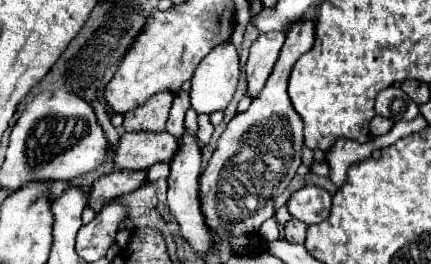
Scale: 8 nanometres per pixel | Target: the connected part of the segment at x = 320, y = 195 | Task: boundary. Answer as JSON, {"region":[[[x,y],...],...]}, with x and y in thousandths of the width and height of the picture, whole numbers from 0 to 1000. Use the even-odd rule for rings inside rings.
{"region":[[[708,701],[666,761],[666,792],[675,822],[708,837],[708,852],[745,845],[763,822],[768,799],[768,739],[749,708]]]}

